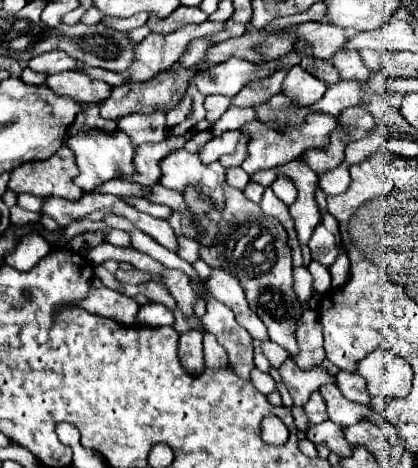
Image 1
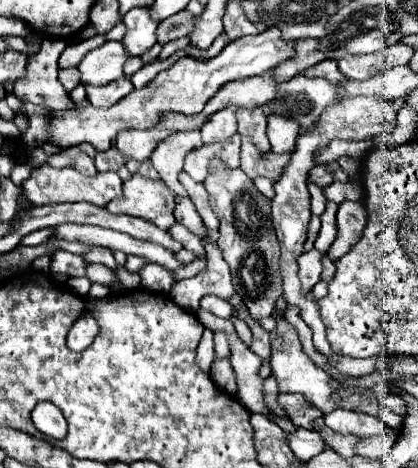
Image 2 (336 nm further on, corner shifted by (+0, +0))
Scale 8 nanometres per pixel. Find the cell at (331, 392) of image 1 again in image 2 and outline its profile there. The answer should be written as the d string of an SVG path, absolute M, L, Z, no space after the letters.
M333 409L331 413L323 415L327 427L331 427L337 433L353 433L357 437L371 437L371 435L383 435L389 433L389 427L373 415L347 411L347 409Z

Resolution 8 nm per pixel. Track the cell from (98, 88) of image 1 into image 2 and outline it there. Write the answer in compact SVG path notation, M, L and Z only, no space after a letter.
M123 77L121 81L113 81L109 85L85 85L87 101L93 107L111 107L119 99L123 99L131 89L133 85L129 83L127 77Z

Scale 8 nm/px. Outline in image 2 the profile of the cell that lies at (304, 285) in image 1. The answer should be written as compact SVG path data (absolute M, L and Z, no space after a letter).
M279 319L277 329L275 329L275 339L277 339L279 347L271 347L271 369L273 369L273 375L279 383L279 391L281 393L301 393L313 405L317 405L323 413L333 411L335 403L331 397L333 397L335 389L331 387L331 377L323 369L315 367L313 361L303 353L297 329L287 319Z

